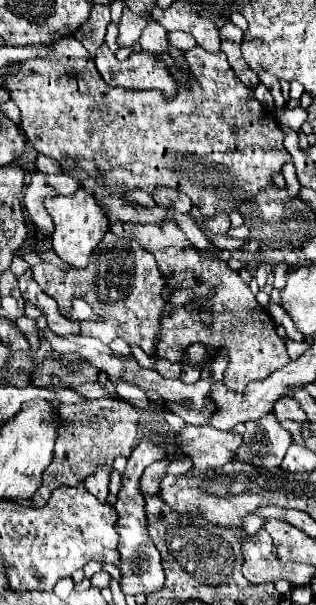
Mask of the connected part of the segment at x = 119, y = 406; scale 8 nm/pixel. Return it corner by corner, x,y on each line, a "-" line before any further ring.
100,398
78,404
60,404
56,410
62,418
62,426
56,438
53,460
43,474
44,480
50,480
50,492
62,484
76,486
78,482
84,482
100,466
112,470
112,462
118,454
130,456
138,434
138,412
128,402

